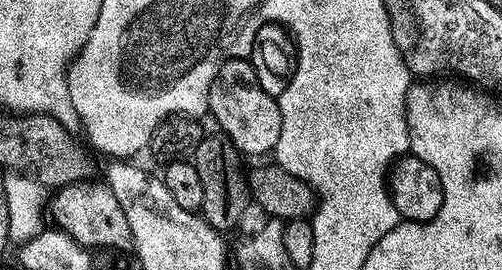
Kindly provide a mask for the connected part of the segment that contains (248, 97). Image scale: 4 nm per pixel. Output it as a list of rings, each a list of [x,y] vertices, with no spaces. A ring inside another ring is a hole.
[[[231,57],[223,61],[221,70],[217,72],[209,88],[207,111],[227,135],[227,141],[233,144],[241,155],[269,155],[279,142],[282,119],[278,101],[260,87],[254,65],[247,59]]]

